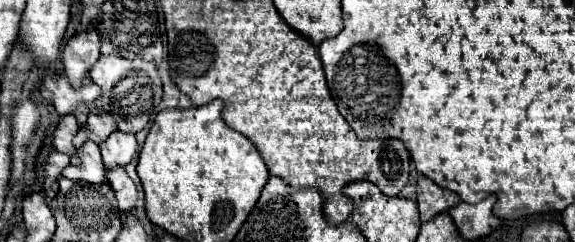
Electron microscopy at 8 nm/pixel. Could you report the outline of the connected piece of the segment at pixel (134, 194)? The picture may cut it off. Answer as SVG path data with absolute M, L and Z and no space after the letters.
M124 168L108 170L108 172L106 172L106 178L108 178L112 190L116 192L118 208L120 208L122 212L132 212L134 206L136 206L136 200L138 200L138 188L136 188L136 184L130 180L130 176L126 174L126 170L124 170Z

